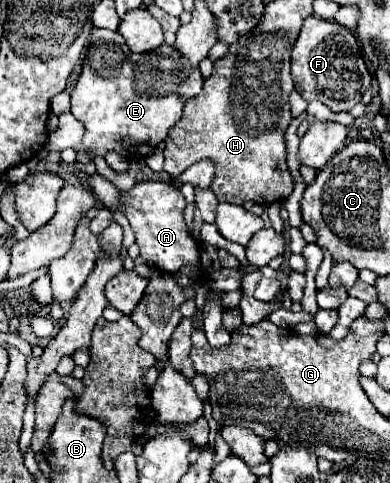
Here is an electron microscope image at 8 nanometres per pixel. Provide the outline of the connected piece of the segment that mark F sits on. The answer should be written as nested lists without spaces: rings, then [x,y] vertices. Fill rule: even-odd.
[[[320,17],[304,19],[298,41],[294,45],[292,77],[296,91],[302,95],[302,99],[306,101],[318,99],[334,113],[350,111],[356,103],[360,103],[364,91],[372,83],[372,75],[362,55],[358,55],[356,37],[346,27],[334,21],[324,21]],[[342,49],[346,51],[344,55]]]

